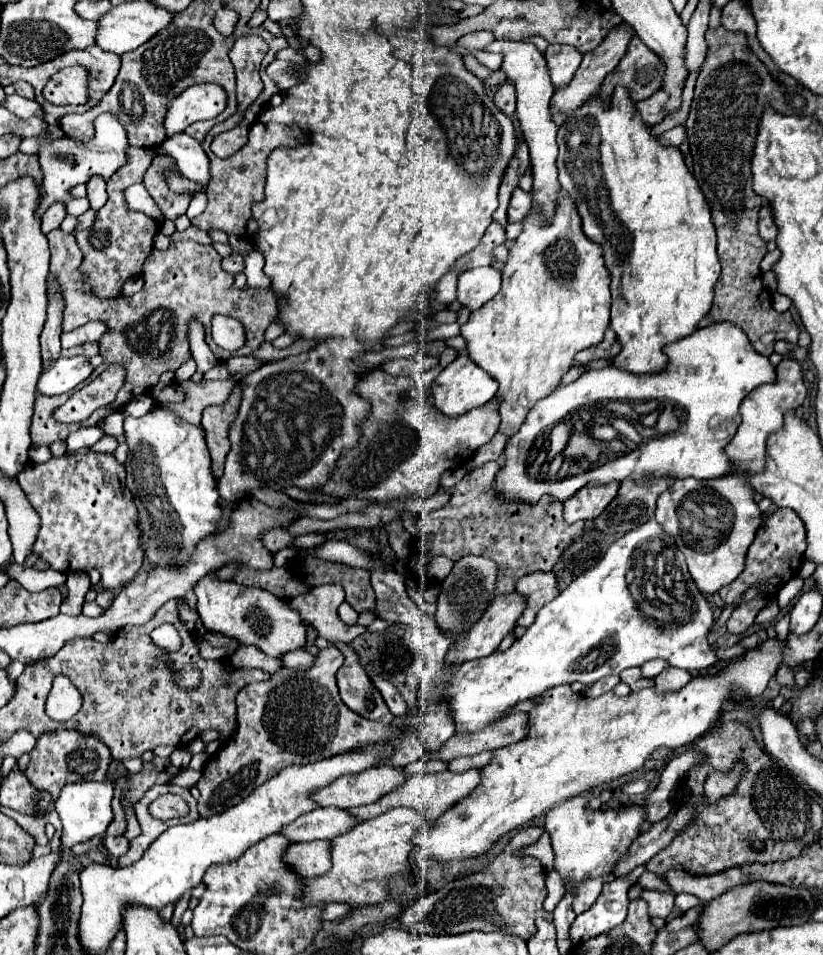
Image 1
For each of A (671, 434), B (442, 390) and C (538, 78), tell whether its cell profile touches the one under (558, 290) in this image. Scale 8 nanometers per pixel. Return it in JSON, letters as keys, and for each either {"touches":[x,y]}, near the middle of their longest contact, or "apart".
{"A":{"touches":[531,408]},"B":{"touches":[485,372]},"C":{"touches":[552,208]}}

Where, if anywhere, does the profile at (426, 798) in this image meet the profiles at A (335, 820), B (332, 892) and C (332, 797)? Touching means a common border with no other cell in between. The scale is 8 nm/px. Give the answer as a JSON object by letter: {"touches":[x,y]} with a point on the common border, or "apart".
{"A":{"touches":[353,816]},"B":{"touches":[397,807]},"C":{"touches":[379,797]}}

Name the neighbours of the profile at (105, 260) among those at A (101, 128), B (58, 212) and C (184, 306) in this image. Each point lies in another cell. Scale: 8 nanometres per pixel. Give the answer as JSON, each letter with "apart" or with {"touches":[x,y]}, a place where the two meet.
{"A":{"touches":[123,165]},"B":"apart","C":{"touches":[85,279]}}

